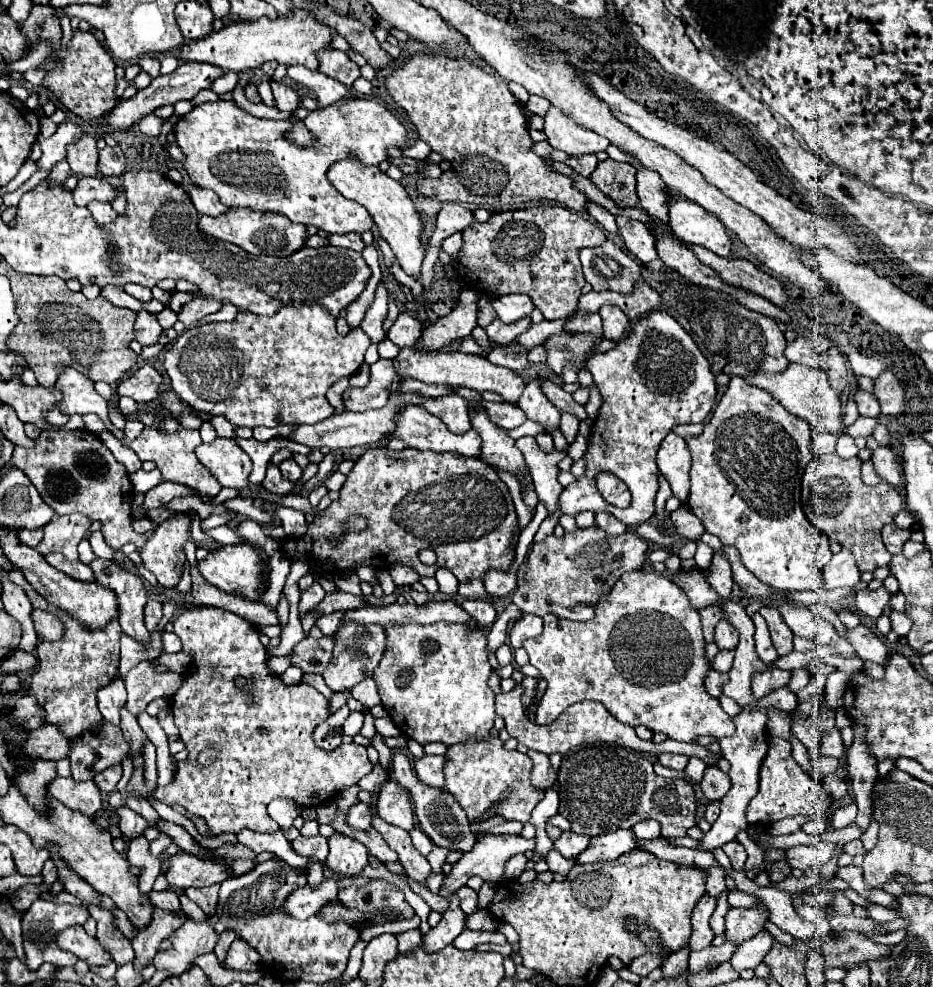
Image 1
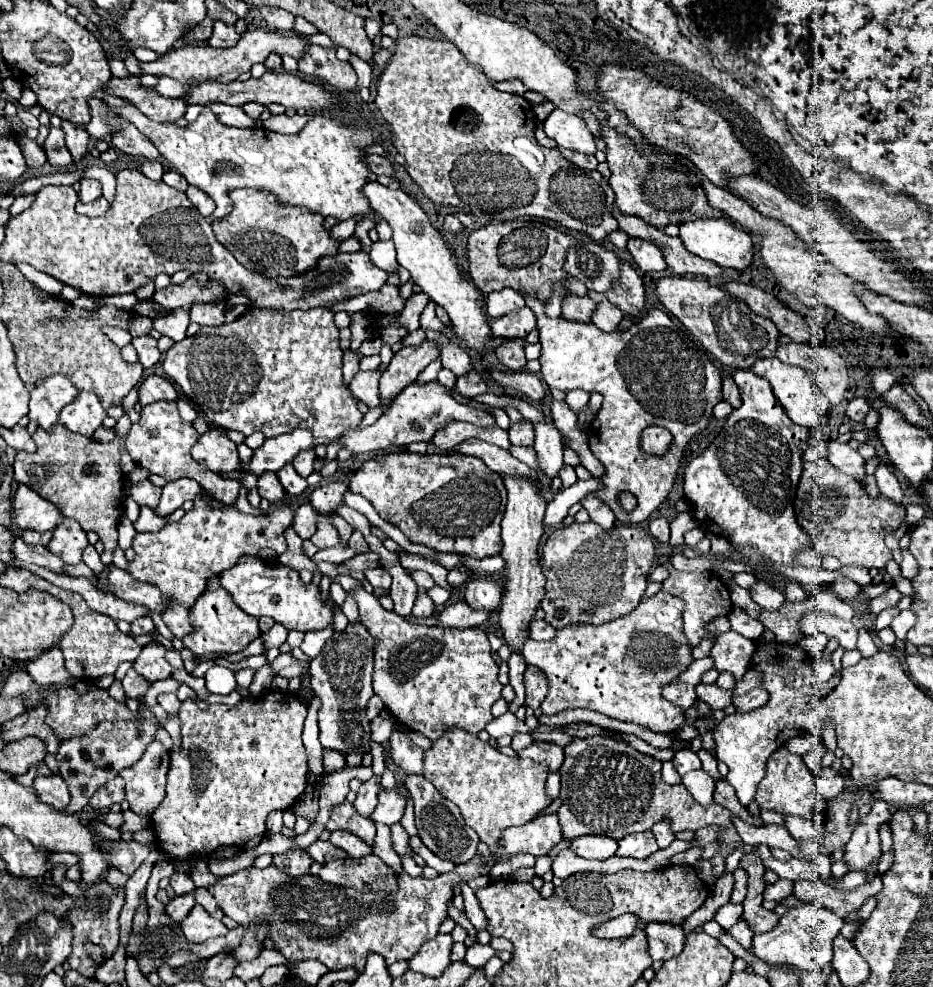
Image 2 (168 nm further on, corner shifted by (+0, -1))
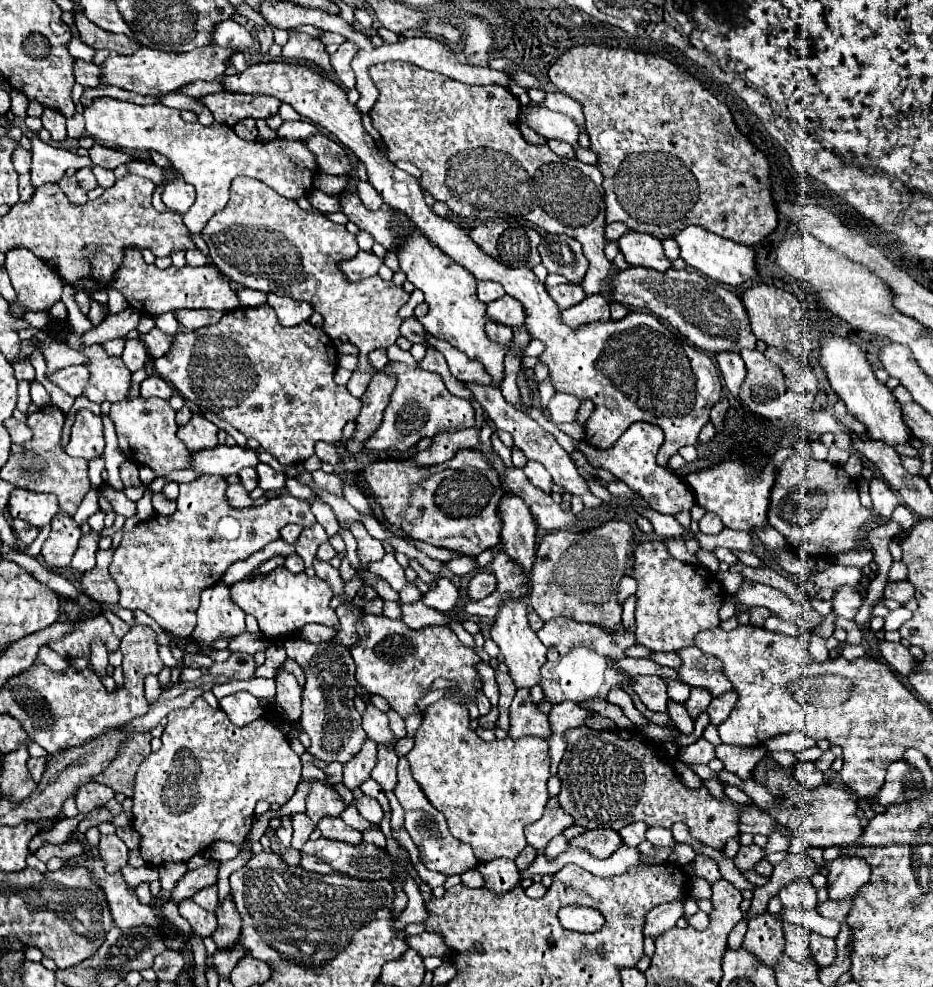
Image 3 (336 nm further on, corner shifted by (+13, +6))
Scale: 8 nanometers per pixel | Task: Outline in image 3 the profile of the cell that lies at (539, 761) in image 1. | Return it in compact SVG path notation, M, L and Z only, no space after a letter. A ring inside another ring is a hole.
M530 689L516 691L516 697L510 705L510 731L508 731L508 735L512 739L520 739L520 737L548 739L548 735L550 735L548 717L530 699Z

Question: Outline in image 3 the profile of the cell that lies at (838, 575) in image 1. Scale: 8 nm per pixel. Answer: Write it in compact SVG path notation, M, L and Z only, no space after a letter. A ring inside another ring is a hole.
M842 585L834 591L834 599L832 599L832 607L834 607L834 613L844 617L844 619L854 619L854 615L858 613L862 605L862 595L858 593L856 587L848 587L848 585Z

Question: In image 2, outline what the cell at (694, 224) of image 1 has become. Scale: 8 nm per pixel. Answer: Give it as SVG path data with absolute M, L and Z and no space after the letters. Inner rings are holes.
M721 216L721 218L697 218L691 222L683 222L679 228L681 228L679 236L689 252L693 252L705 260L711 260L723 268L743 270L751 264L753 240L751 240L751 236L747 236L747 232L733 226L729 222L729 218L725 218L725 216Z

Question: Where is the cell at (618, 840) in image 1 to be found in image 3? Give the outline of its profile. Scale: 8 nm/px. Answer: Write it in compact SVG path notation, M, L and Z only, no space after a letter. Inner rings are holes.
M638 821L638 823L632 823L632 825L626 825L626 827L620 831L624 845L638 847L638 845L640 845L640 843L646 839L646 837L644 837L646 829L648 829L648 825L646 825L646 823L642 823L642 821Z

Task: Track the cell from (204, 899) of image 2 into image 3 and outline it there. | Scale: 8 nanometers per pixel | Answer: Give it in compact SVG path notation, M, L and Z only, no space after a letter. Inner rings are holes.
M214 885L214 887L206 887L206 889L198 891L192 899L194 899L202 909L206 909L206 911L216 911L216 907L218 907L218 887L216 887L216 885Z

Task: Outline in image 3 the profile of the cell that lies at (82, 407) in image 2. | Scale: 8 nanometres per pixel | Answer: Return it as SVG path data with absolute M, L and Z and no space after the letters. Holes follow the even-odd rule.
M88 409L76 413L76 421L72 425L70 441L64 447L70 457L82 457L86 461L94 457L102 457L104 453L104 425L102 417L94 415Z

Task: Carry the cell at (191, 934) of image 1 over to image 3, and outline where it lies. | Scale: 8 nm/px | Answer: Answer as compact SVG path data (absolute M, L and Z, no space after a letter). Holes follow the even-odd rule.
M186 899L180 903L180 913L182 917L186 917L192 925L192 929L200 935L200 937L210 937L216 931L216 915L202 909L200 905L196 905L192 899Z

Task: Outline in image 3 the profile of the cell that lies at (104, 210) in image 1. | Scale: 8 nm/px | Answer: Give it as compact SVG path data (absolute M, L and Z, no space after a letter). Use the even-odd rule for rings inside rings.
M66 175L60 177L60 179L58 179L58 187L60 187L62 193L64 193L72 203L76 203L76 205L82 205L82 203L88 201L86 191L84 191L82 187L78 187L76 177L66 177Z

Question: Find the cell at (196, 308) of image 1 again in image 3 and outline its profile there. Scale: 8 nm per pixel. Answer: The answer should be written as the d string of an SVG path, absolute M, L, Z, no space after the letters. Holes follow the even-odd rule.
M182 309L176 313L176 319L184 325L186 331L194 331L206 325L214 325L222 319L222 313L218 311L208 311L208 309Z

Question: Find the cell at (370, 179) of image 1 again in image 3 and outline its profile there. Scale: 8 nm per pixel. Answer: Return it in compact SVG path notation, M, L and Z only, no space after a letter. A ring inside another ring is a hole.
M394 213L394 215L400 221L400 225L396 227L402 227L402 233L406 233L406 241L398 249L400 267L408 275L408 281L424 293L426 303L430 307L428 315L420 317L418 321L436 339L444 339L450 345L454 345L458 351L466 353L470 359L480 361L486 367L486 373L490 373L492 377L492 387L500 387L500 383L504 381L504 357L508 353L508 347L490 341L484 331L484 325L488 319L486 305L480 303L476 297L474 275L470 275L464 267L460 267L450 257L446 257L436 245L428 241L428 237L424 237L418 229L414 229L412 223L406 221L404 215L400 213Z

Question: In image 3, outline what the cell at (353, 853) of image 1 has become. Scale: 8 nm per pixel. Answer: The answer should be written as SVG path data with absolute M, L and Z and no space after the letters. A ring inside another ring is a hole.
M324 817L316 827L322 831L322 837L326 839L338 839L338 841L352 843L352 845L362 841L362 833L348 827L340 817Z

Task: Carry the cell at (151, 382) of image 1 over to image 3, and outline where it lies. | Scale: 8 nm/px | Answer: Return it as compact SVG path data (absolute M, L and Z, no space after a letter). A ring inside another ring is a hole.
M150 375L142 381L142 391L140 391L142 397L160 397L160 399L170 399L172 397L172 389L170 385L158 377L158 375Z

